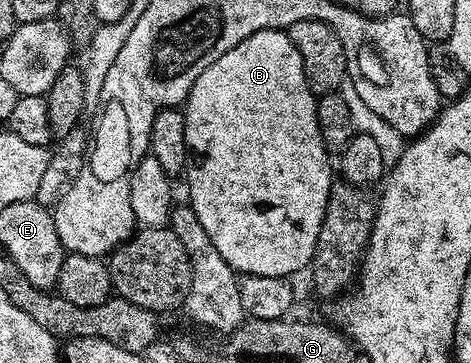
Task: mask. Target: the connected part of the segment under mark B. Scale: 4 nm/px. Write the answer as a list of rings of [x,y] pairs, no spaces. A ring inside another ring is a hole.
[[[277,29],[274,31],[259,31],[246,41],[234,45],[214,65],[210,65],[194,81],[190,89],[188,98],[183,104],[182,110],[184,120],[186,121],[186,145],[190,155],[190,166],[186,171],[186,180],[188,179],[188,197],[187,202],[191,204],[194,213],[198,215],[198,220],[206,229],[207,236],[214,243],[214,249],[229,263],[236,273],[241,276],[261,275],[262,277],[285,277],[295,276],[295,271],[300,271],[309,266],[312,262],[312,254],[318,241],[318,229],[322,229],[322,217],[326,213],[326,201],[330,197],[330,189],[334,182],[334,167],[328,164],[330,152],[324,146],[320,130],[318,129],[318,117],[316,116],[317,96],[312,94],[308,87],[308,82],[302,69],[302,57],[298,57],[298,49],[290,41],[287,30]]]

